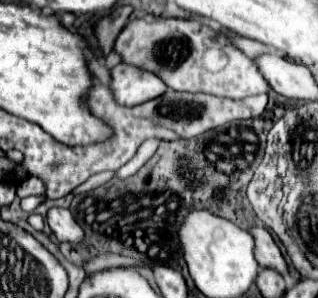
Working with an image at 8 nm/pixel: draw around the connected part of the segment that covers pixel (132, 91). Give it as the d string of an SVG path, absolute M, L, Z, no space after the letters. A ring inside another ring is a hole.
M122 62L116 68L112 68L110 90L114 92L120 104L136 106L154 100L156 96L162 96L168 90L168 86L162 82L160 76Z

